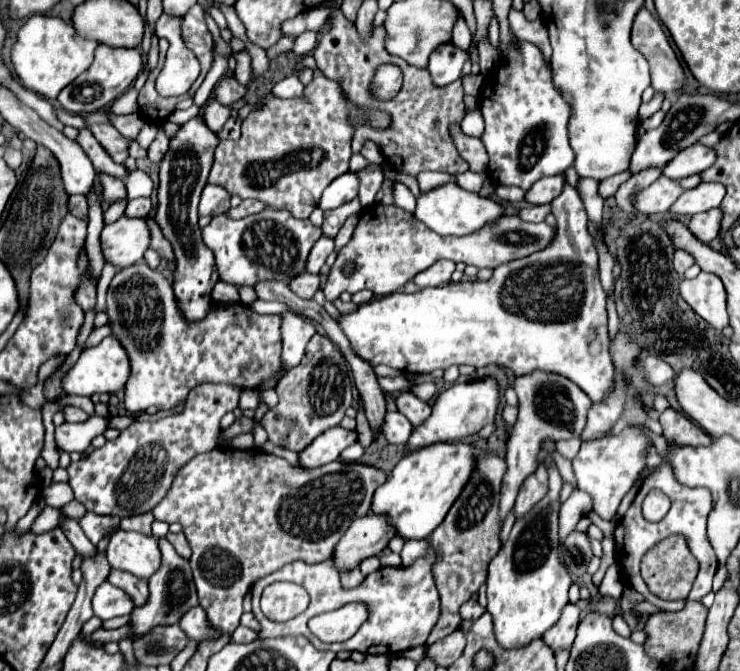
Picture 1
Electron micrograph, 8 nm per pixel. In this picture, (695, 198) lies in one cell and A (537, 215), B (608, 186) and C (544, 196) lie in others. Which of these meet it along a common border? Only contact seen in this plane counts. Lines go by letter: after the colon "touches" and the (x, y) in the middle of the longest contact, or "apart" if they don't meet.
A: apart
B: apart
C: apart

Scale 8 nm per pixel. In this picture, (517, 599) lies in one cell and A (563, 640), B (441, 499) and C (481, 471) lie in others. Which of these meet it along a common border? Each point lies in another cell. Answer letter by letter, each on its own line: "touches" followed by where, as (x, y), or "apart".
A: touches (556, 622)
B: apart
C: touches (489, 561)

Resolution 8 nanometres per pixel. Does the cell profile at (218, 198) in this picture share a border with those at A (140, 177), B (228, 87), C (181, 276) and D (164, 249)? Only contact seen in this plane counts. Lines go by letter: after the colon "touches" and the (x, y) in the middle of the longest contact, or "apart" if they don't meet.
A: apart
B: apart
C: touches (199, 200)
D: apart

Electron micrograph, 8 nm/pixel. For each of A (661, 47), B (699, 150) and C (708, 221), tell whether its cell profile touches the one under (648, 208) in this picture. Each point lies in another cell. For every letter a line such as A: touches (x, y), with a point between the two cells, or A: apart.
A: apart
B: touches (668, 176)
C: apart

